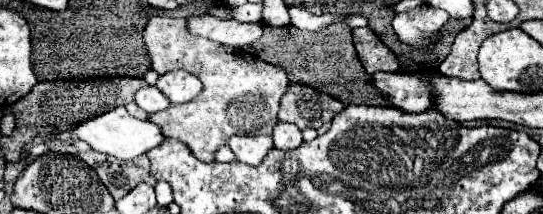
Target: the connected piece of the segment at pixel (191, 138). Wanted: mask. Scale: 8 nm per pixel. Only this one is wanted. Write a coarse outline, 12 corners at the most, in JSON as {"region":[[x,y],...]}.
{"region":[[150,16],[158,74],[200,78],[194,102],[150,114],[210,162],[228,136],[270,136],[290,80],[246,50]]}

